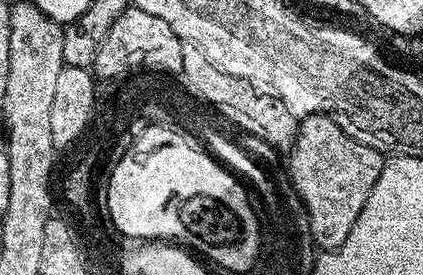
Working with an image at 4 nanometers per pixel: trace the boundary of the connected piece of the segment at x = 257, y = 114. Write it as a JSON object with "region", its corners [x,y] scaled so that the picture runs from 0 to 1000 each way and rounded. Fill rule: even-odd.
{"region":[[[444,164],[433,167],[433,236],[423,284],[461,356],[478,360],[478,378],[492,382],[506,407],[513,400],[518,415],[534,418],[556,458],[617,505],[608,513],[624,531],[645,538],[655,556],[690,549],[702,509],[707,433],[688,411],[688,396],[678,396],[678,382],[669,382],[669,367],[617,342],[584,295],[546,280],[546,265],[527,265],[527,251],[508,251],[508,236],[499,236],[499,222],[489,222],[470,178]]]}

